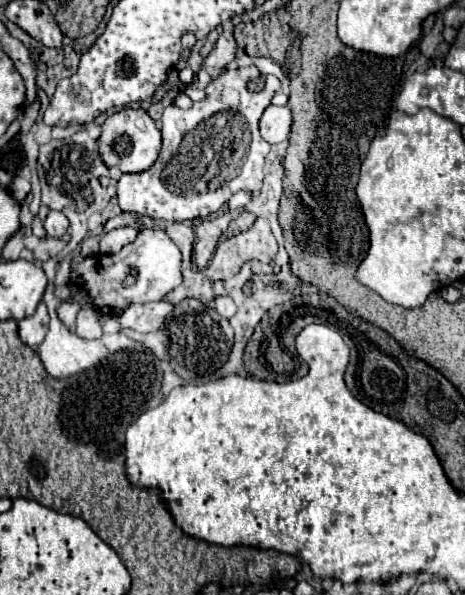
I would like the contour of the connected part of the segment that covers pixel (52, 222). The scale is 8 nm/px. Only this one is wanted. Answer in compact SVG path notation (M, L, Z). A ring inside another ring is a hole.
M55 210L49 212L49 216L47 216L47 220L43 224L45 224L45 230L47 230L47 234L51 238L61 238L69 228L67 216L63 212L55 212Z

